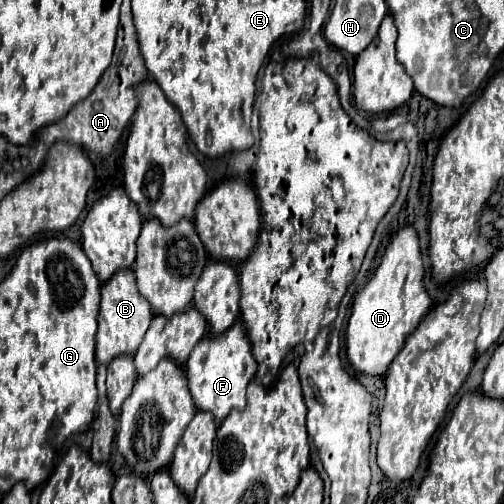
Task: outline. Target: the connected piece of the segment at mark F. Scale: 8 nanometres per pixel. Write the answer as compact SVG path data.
M234 322L222 334L208 334L206 338L202 338L202 342L194 346L186 362L186 376L192 400L198 410L202 408L212 412L216 422L222 422L222 418L226 418L232 408L242 410L242 406L246 406L246 386L254 374L256 360L252 356L250 340L242 322Z

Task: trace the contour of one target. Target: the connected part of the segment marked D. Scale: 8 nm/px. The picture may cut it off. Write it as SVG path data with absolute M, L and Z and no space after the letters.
M408 224L390 238L374 276L354 298L352 314L346 326L346 352L350 364L358 372L382 376L402 348L404 338L414 330L414 326L418 326L430 306L432 300L424 288L420 238L416 228Z

